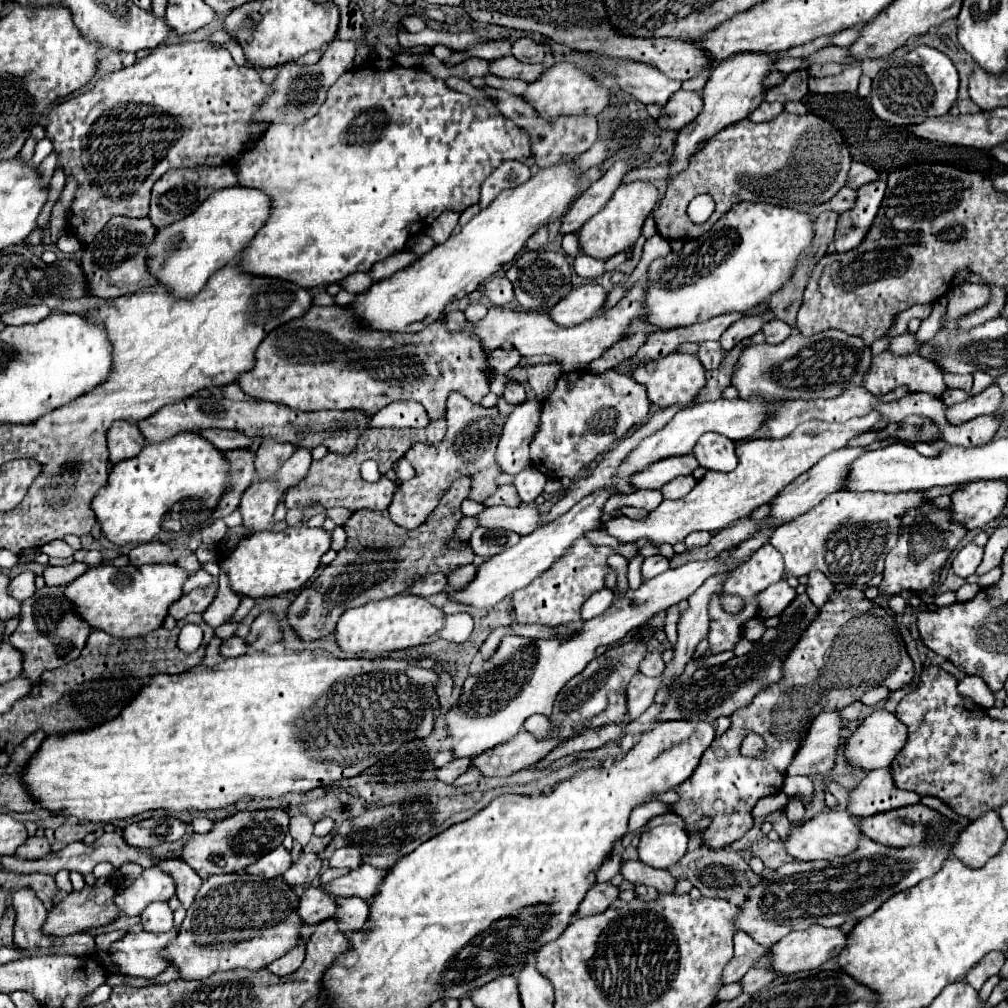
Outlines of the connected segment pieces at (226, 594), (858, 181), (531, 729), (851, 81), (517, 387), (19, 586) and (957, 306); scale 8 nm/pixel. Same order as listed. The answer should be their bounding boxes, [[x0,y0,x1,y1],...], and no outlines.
[[204,571,240,627],[846,163,878,189],[524,715,552,739],[810,65,862,93],[504,381,526,405],[8,571,36,601],[944,281,990,331]]

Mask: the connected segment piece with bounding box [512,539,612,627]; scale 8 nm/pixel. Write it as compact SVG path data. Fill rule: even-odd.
M576 539L572 547L552 563L544 575L536 577L528 587L514 591L512 605L518 623L540 623L548 627L560 627L580 619L582 603L604 587L604 575L610 571L606 559L612 555L610 547L592 547L586 539Z

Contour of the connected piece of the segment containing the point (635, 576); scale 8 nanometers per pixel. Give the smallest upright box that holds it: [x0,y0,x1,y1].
[627,556,644,589]

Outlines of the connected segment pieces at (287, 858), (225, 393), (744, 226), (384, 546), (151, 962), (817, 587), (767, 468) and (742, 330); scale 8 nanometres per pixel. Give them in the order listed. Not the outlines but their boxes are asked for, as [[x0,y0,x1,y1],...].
[[246,845,292,879],[222,383,252,401],[644,203,814,331],[288,479,474,641],[108,929,176,979],[806,571,834,607],[604,411,880,547],[720,313,772,351]]

